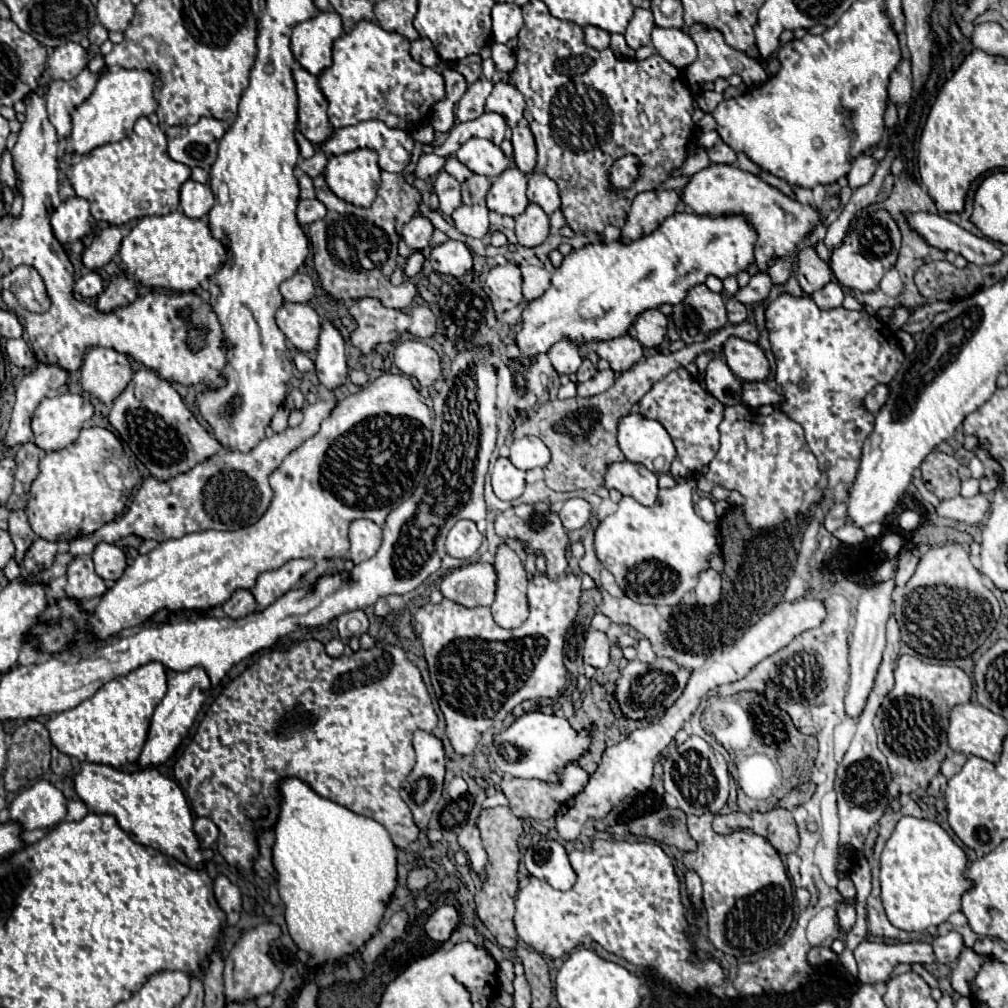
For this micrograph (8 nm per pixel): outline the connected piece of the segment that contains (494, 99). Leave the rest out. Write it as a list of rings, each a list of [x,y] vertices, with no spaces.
[[[497,82],[493,92],[487,98],[487,110],[501,114],[505,118],[505,122],[513,128],[523,120],[525,98],[513,84]]]

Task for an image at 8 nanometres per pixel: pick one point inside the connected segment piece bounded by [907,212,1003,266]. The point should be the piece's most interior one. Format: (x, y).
(938, 231)

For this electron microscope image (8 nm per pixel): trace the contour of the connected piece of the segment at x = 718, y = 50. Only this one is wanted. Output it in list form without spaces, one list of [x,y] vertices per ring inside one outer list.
[[[695,24],[695,26],[691,26],[691,38],[693,38],[693,42],[697,44],[697,50],[699,50],[699,56],[693,62],[693,84],[707,84],[707,82],[717,80],[719,76],[729,78],[731,74],[739,74],[747,88],[761,86],[767,80],[767,74],[765,74],[761,62],[745,56],[743,52],[737,52],[735,48],[729,48],[725,44],[723,36],[717,30],[705,30],[703,26]]]

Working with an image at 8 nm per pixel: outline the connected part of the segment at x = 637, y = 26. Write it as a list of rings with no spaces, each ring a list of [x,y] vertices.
[[[635,8],[635,16],[631,18],[627,30],[625,30],[625,40],[627,44],[637,50],[639,46],[645,46],[651,42],[651,30],[653,30],[653,14],[651,10],[645,8]]]

